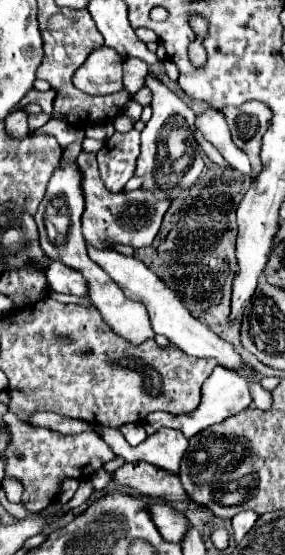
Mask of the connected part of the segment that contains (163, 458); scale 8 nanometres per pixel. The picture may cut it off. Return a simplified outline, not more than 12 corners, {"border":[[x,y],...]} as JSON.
{"border":[[118,430],[102,440],[124,460],[178,474],[188,448],[182,432],[160,430],[130,446]]}

